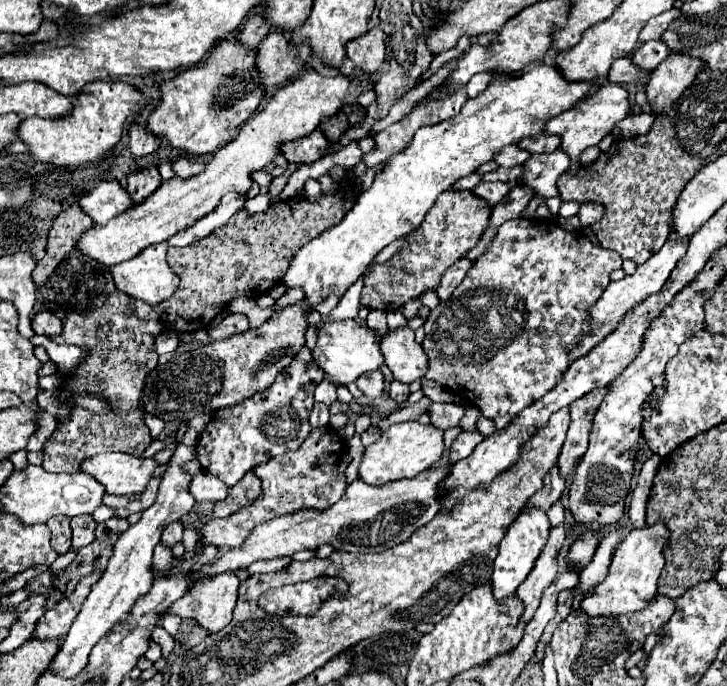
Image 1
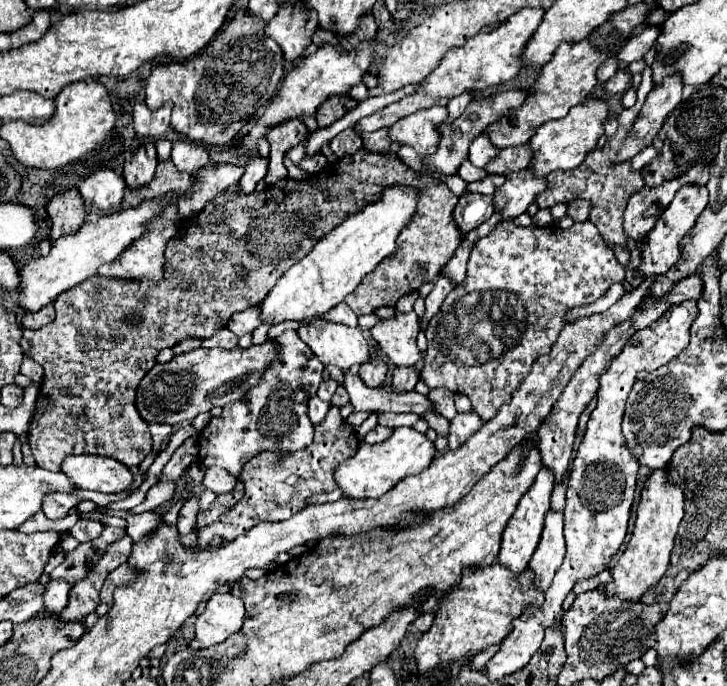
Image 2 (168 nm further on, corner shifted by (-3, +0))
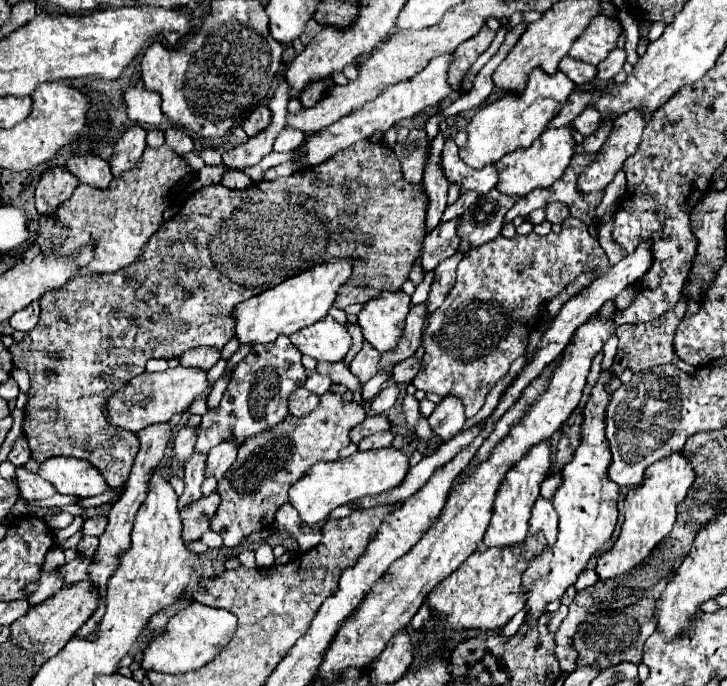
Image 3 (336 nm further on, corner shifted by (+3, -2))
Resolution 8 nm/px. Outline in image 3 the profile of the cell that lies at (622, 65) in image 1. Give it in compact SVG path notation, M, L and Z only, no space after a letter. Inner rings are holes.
M567 56L565 60L561 60L559 64L561 72L565 72L569 78L573 78L573 82L577 86L585 86L589 82L593 82L597 78L597 66L593 64L585 64L585 62L577 62L571 56Z

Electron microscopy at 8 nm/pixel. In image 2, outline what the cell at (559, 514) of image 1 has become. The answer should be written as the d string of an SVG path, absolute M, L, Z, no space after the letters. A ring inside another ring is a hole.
M557 482L551 494L551 508L563 510L565 508L565 482Z

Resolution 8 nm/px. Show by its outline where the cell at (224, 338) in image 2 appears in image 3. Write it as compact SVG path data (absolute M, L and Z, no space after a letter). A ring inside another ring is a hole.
M199 346L199 348L193 348L193 350L183 352L181 364L193 364L193 366L201 366L201 368L209 370L219 358L221 358L221 350Z

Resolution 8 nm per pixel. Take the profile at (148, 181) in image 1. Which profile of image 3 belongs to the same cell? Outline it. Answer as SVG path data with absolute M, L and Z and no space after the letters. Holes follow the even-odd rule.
M129 128L115 144L115 152L109 158L111 164L111 172L113 176L121 176L127 170L137 168L137 164L141 162L143 150L147 148L145 144L145 130L143 128Z

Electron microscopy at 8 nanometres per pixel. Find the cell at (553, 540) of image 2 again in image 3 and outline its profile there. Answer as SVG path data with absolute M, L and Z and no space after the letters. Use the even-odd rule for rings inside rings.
M537 498L537 504L533 506L531 520L529 520L529 532L531 534L543 534L547 540L547 546L553 548L557 540L557 512L553 510L551 504L543 504L545 498Z

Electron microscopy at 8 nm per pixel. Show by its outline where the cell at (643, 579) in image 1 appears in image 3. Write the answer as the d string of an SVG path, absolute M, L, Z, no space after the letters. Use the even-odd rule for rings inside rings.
M681 452L669 456L665 462L655 462L647 468L645 480L637 488L629 490L625 498L625 522L621 526L621 534L615 546L605 552L597 562L597 574L601 580L621 576L639 566L645 558L649 558L653 548L673 530L677 506L683 502L693 480L695 472Z

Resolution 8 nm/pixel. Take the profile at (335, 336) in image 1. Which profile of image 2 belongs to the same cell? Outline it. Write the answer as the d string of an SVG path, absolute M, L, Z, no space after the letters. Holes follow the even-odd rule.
M317 320L301 326L297 332L323 364L333 364L347 370L353 364L363 364L369 360L369 344L359 328Z

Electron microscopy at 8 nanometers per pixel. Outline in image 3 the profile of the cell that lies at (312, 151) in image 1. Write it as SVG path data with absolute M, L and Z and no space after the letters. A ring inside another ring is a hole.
M259 106L245 122L243 122L243 130L247 132L247 136L257 136L259 132L263 132L269 126L271 120L271 110L267 106Z

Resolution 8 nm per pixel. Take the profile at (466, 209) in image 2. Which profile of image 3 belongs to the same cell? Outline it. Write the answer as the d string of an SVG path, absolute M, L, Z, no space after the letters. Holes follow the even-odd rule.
M459 218L439 222L427 236L425 236L425 252L421 256L423 270L433 270L439 262L453 256L459 248L460 239L457 236L457 227L461 222Z

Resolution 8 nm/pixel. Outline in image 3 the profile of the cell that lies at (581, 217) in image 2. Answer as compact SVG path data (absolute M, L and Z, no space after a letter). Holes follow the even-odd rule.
M561 202L559 204L549 204L549 208L545 208L545 212L547 212L547 220L551 224L561 224L569 216L569 208Z

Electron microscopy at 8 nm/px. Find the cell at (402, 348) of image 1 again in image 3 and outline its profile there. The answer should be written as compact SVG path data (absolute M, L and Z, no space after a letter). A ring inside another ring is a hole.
M383 292L377 300L365 304L359 312L357 324L363 330L365 340L385 354L395 350L405 328L405 318L411 308L411 298L403 292Z

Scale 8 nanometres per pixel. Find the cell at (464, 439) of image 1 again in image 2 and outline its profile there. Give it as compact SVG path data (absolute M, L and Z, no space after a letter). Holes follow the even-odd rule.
M471 410L471 412L457 412L457 416L453 420L449 420L449 434L447 434L447 440L449 440L449 448L451 450L457 450L465 438L469 438L473 432L479 430L481 426L481 418Z

